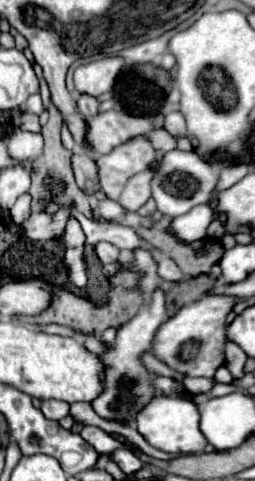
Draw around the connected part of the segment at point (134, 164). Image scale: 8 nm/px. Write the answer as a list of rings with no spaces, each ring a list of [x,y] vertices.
[[[146,135],[132,137],[130,141],[114,147],[108,155],[100,155],[96,159],[98,165],[98,185],[102,193],[118,201],[126,181],[140,171],[150,167],[150,161],[156,157],[154,147]]]

